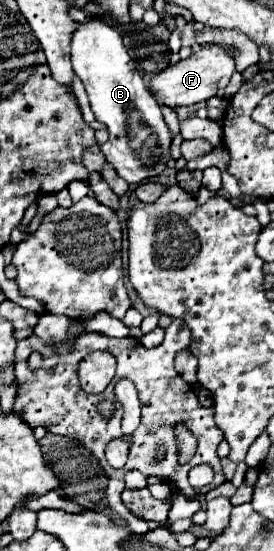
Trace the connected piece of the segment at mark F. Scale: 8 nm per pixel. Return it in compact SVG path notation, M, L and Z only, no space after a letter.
M212 44L212 46L204 46L200 52L194 52L190 58L180 60L178 64L168 66L160 74L156 74L150 82L150 90L156 96L156 100L164 106L172 106L172 108L192 106L216 96L218 90L226 88L234 70L236 70L234 54L220 44Z

